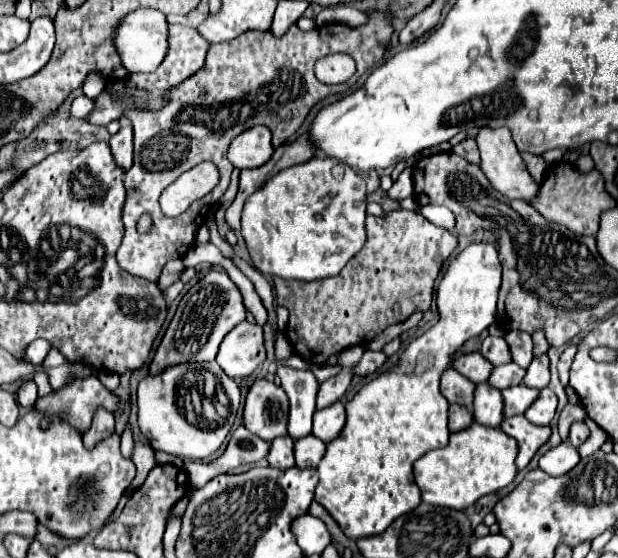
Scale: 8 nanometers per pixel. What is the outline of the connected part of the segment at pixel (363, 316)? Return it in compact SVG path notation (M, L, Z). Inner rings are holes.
M404 209L392 211L384 219L368 215L366 231L368 231L368 241L364 249L356 253L356 257L352 257L352 261L348 261L348 265L336 277L326 277L322 281L310 281L310 283L272 277L276 303L290 309L286 337L294 345L298 355L310 365L322 365L330 355L340 353L352 345L364 345L372 341L386 327L406 321L412 313L428 311L432 303L434 281L442 269L442 263L458 245L456 237L450 231L432 225L418 211L404 211Z

